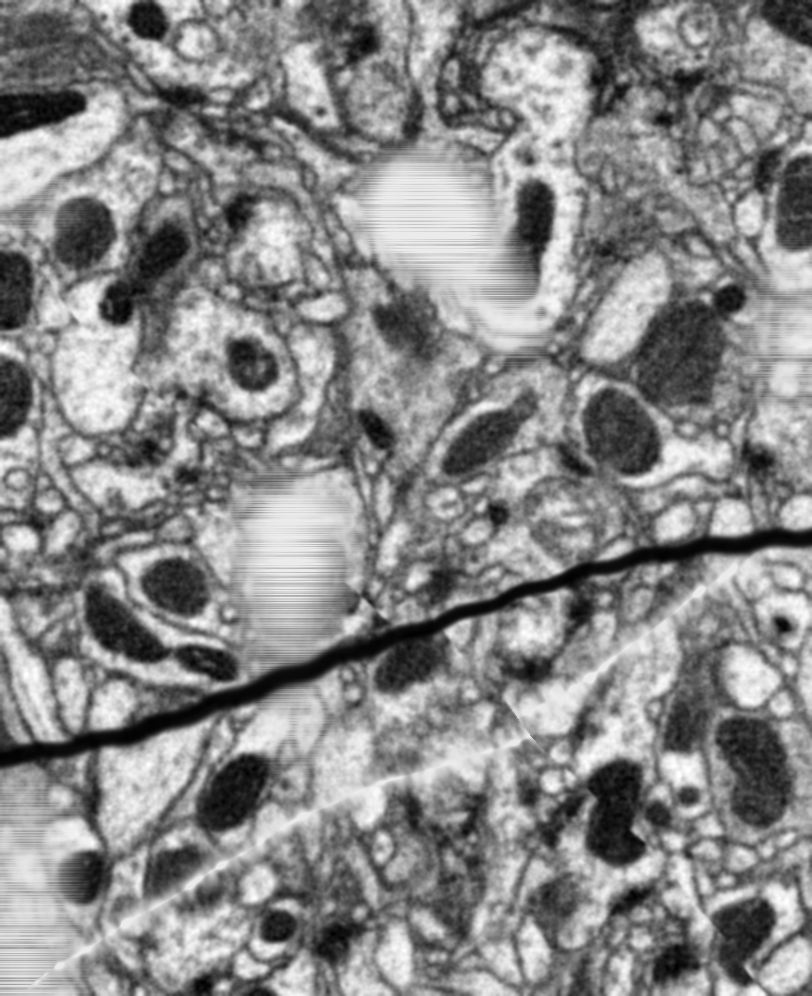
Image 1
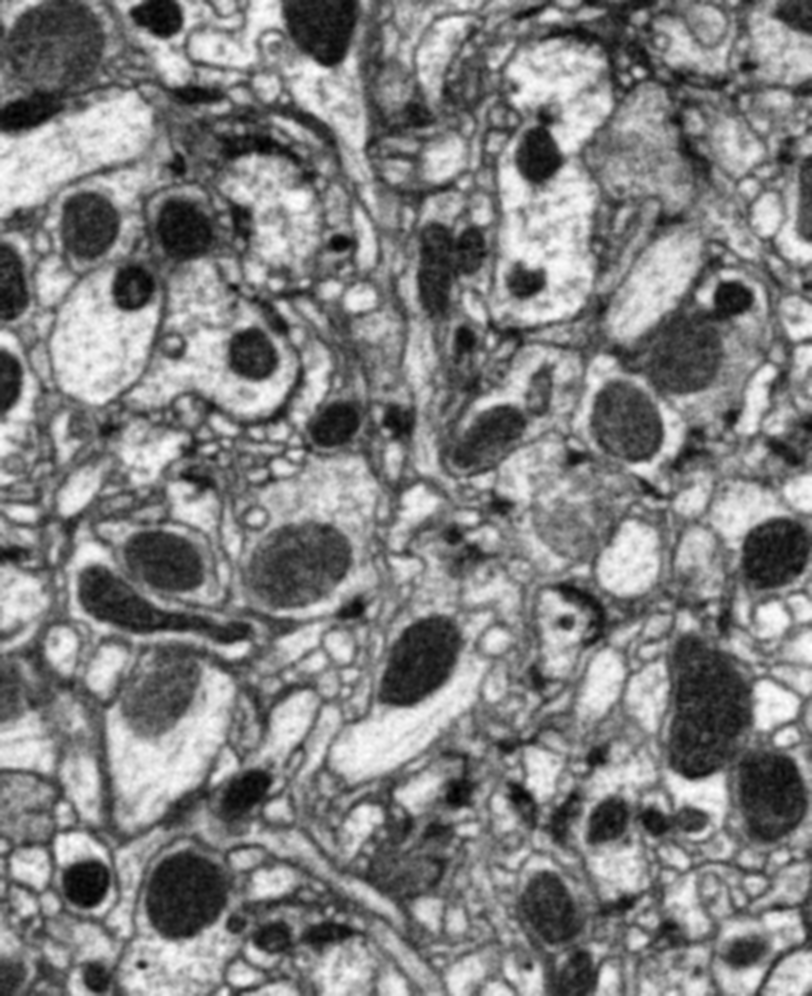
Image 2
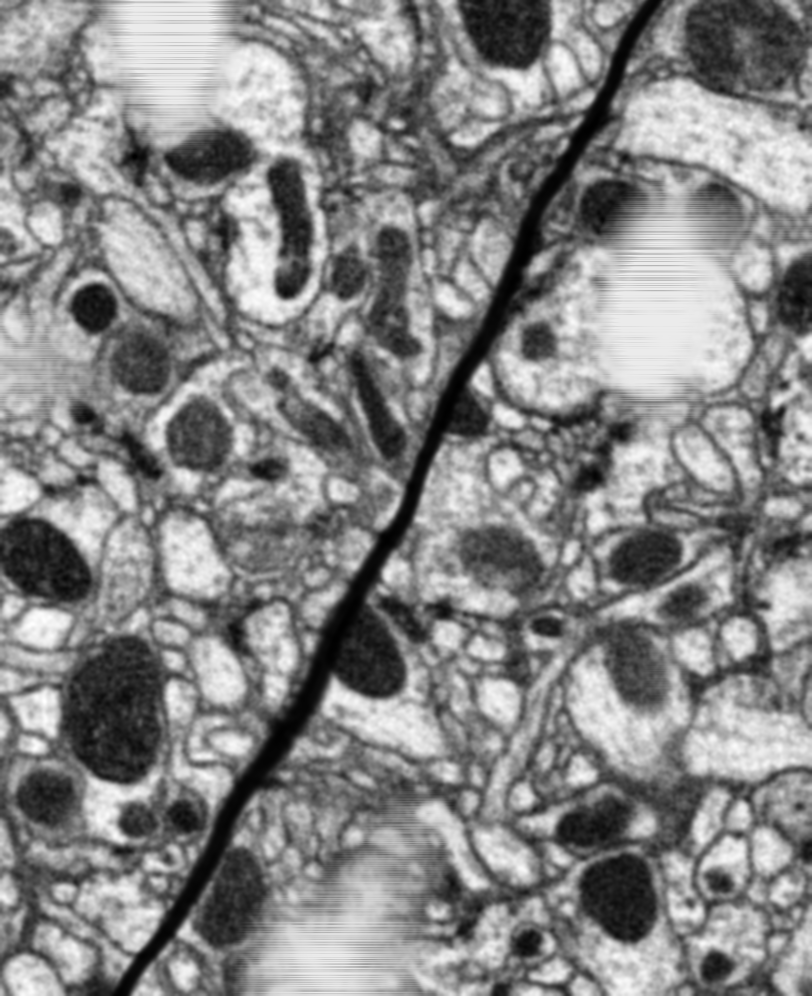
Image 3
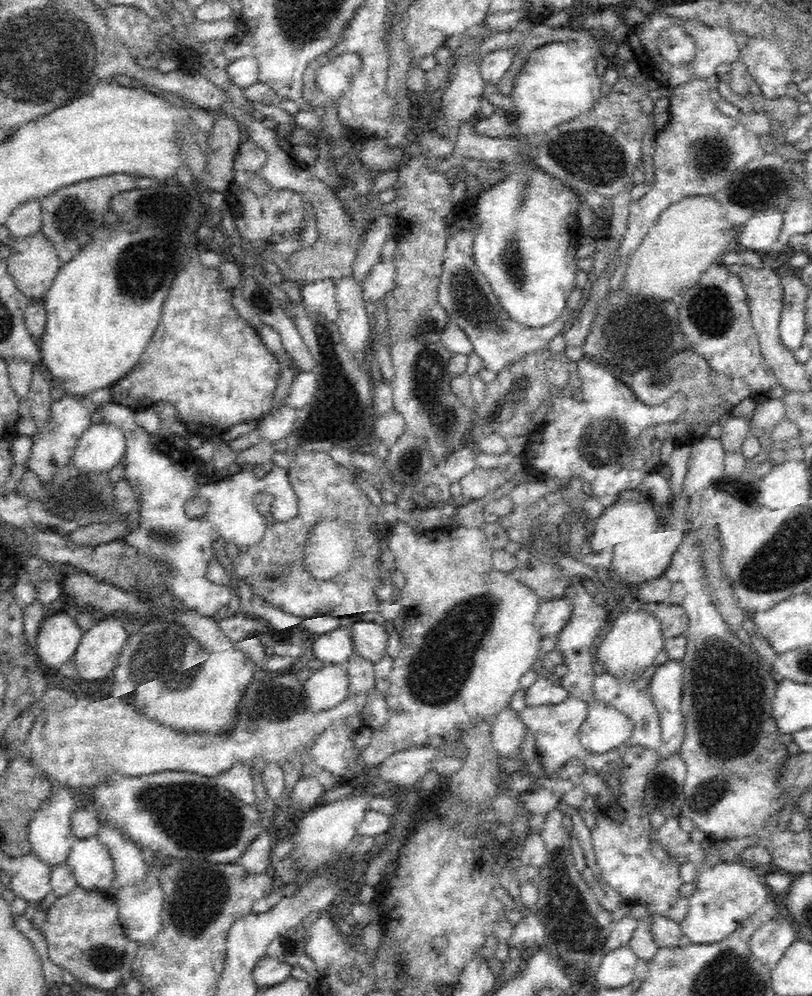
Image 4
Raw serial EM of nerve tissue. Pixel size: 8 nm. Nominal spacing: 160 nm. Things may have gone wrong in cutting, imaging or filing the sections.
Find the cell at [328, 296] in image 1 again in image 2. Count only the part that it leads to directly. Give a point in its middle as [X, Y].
[363, 297]

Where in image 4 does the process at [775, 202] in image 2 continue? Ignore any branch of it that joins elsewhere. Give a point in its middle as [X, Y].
[759, 232]

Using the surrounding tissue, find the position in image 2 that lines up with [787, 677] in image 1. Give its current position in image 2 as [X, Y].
[794, 705]

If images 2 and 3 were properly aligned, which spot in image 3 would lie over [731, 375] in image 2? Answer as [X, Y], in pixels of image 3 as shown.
[89, 380]

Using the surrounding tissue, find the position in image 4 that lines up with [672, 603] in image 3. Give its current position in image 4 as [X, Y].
[119, 610]

